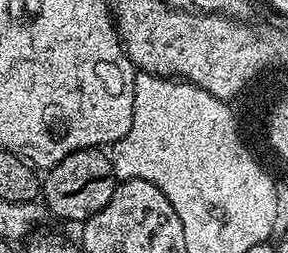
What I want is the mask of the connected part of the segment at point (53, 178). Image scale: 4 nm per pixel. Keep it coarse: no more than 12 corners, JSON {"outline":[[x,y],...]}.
{"outline":[[101,148],[48,170],[40,197],[53,216],[84,223],[118,183]]}

